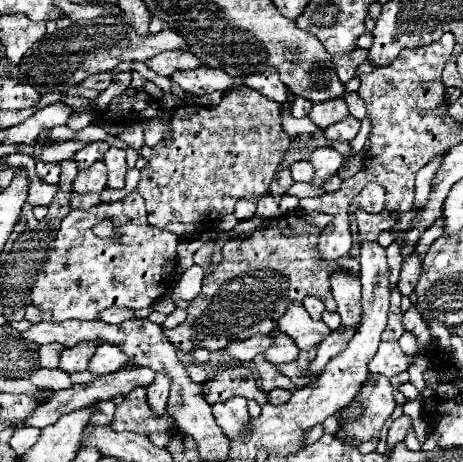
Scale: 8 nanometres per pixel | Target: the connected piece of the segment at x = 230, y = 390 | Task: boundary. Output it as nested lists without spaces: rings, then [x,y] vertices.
[[[222,367],[216,371],[214,381],[208,381],[202,385],[204,397],[208,403],[222,403],[230,397],[244,397],[254,399],[258,405],[268,403],[268,395],[258,387],[258,381],[254,379],[252,371],[248,367]]]

